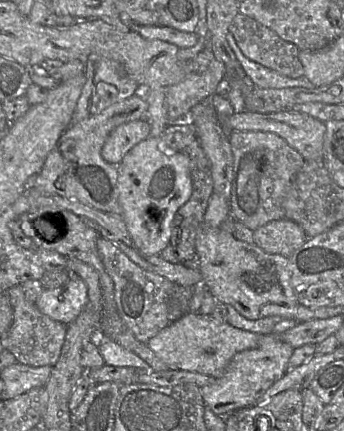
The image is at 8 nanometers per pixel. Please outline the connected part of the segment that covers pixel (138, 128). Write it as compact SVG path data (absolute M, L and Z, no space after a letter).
M139 119L123 123L107 137L102 147L102 158L118 166L126 154L150 136L151 126L147 120Z

